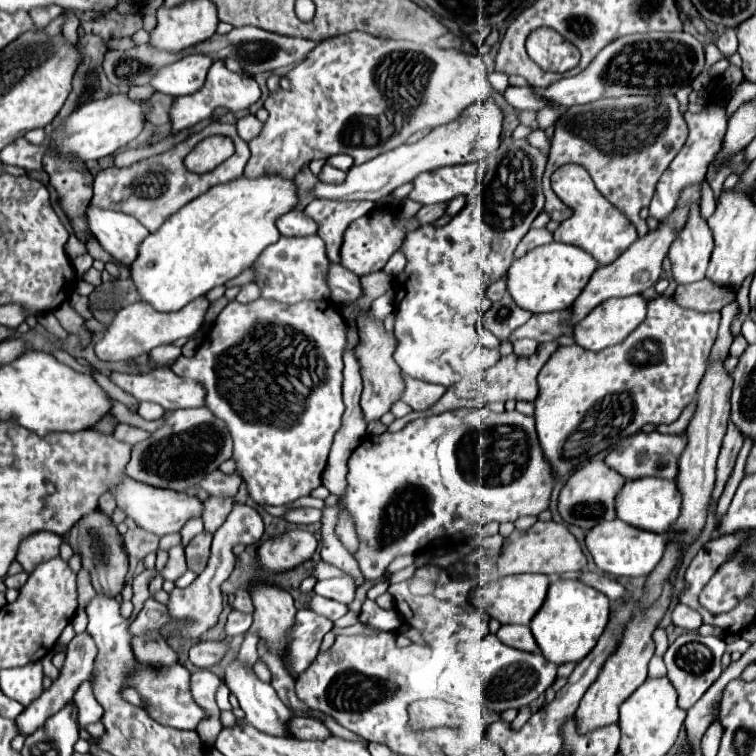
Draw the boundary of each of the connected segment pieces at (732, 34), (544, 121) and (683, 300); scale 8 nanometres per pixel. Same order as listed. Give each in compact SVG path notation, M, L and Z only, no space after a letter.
M726 28L720 38L716 40L716 46L720 48L720 52L724 52L726 56L734 54L738 50L738 40L736 40L736 30L734 28Z
M542 108L542 110L538 112L540 128L542 128L542 130L546 130L548 126L552 126L552 124L554 124L554 120L558 120L558 116L560 116L560 110L558 110L558 108Z
M700 280L688 286L678 286L674 298L684 308L712 312L712 310L722 310L726 304L734 302L736 292L730 292L730 288L722 288L710 280Z

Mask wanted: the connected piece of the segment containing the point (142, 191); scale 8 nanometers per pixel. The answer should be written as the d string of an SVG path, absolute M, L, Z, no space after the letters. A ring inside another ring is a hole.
M212 122L208 124L202 132L192 134L190 136L190 150L196 146L196 142L200 142L206 136L214 136L214 134L222 134L222 136L230 136L236 152L222 162L218 168L214 168L212 172L206 174L192 174L184 168L184 158L182 158L182 182L180 182L180 172L174 172L172 168L168 168L158 156L154 158L146 158L140 160L128 168L118 168L118 166L110 166L104 168L96 174L94 180L94 190L96 190L96 206L98 208L106 208L106 210L116 210L116 212L124 212L134 216L140 224L144 224L150 232L156 232L170 214L178 212L184 204L188 204L190 200L194 200L196 196L204 194L208 188L216 186L216 184L224 184L230 180L236 180L238 176L242 176L244 166L250 158L250 150L248 144L238 136L236 126L234 124L224 124L224 122Z

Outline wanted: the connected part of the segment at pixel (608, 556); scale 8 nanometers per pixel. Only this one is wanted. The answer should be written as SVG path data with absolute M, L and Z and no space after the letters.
M618 518L610 522L602 522L586 532L586 548L594 558L594 564L614 576L626 576L626 578L636 578L636 576L648 576L658 560L662 560L662 544L664 538L658 536L656 532L646 532L640 528L634 528Z

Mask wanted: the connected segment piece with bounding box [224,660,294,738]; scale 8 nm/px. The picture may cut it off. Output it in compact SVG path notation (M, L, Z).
M232 660L226 668L226 684L230 688L230 692L238 698L240 702L240 708L246 712L246 722L254 728L258 728L260 732L264 734L270 734L270 736L286 736L286 738L292 738L292 734L288 732L288 722L294 718L292 710L288 710L288 706L278 698L278 694L274 692L274 688L270 684L264 684L256 678L254 670Z

